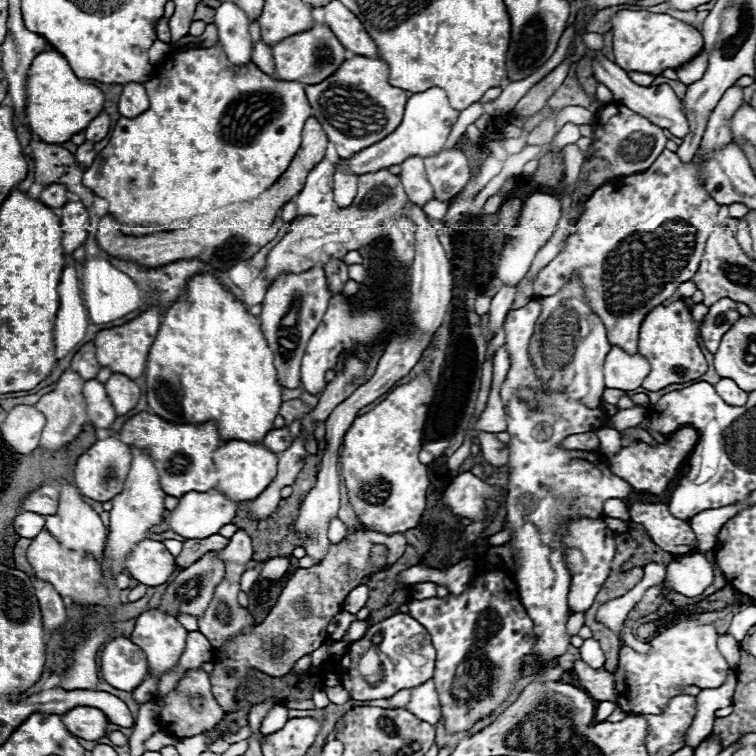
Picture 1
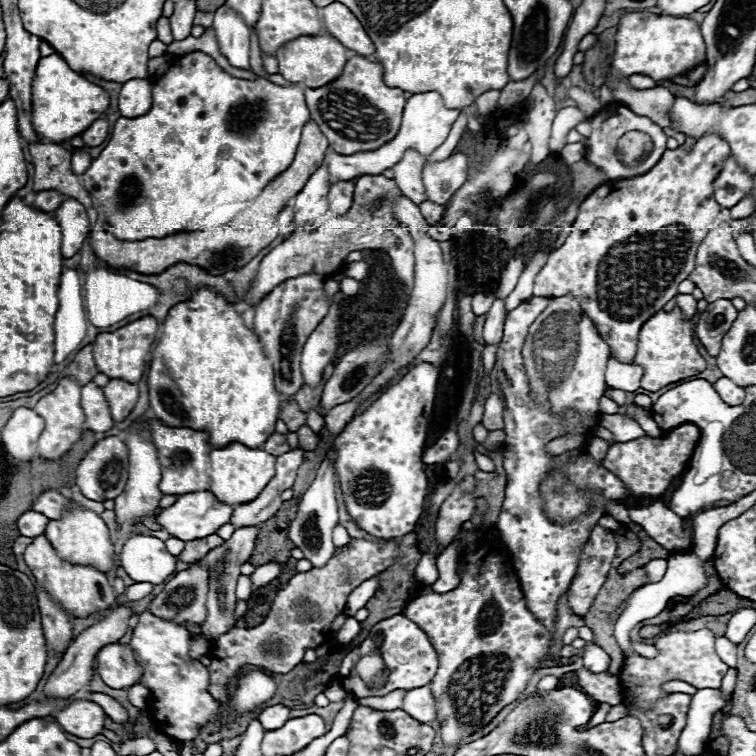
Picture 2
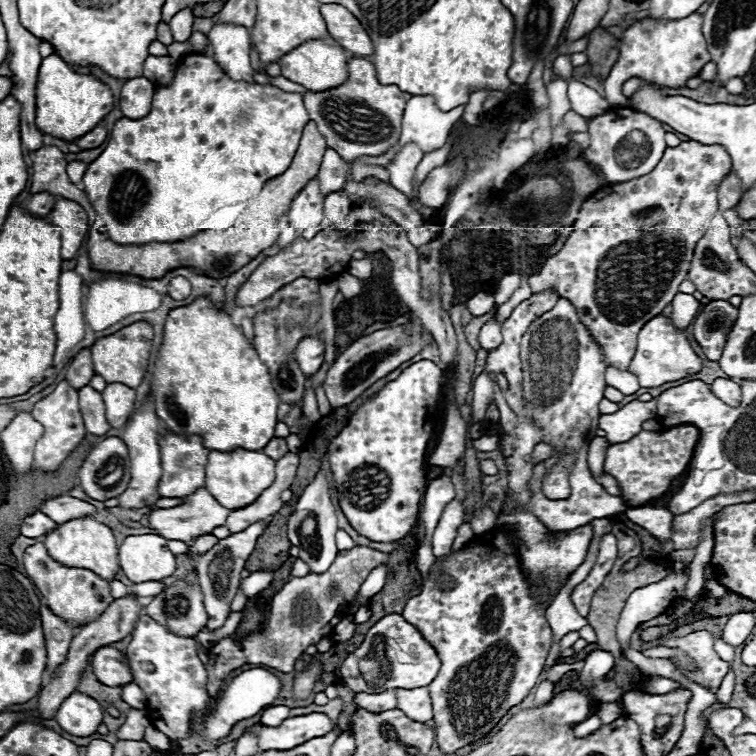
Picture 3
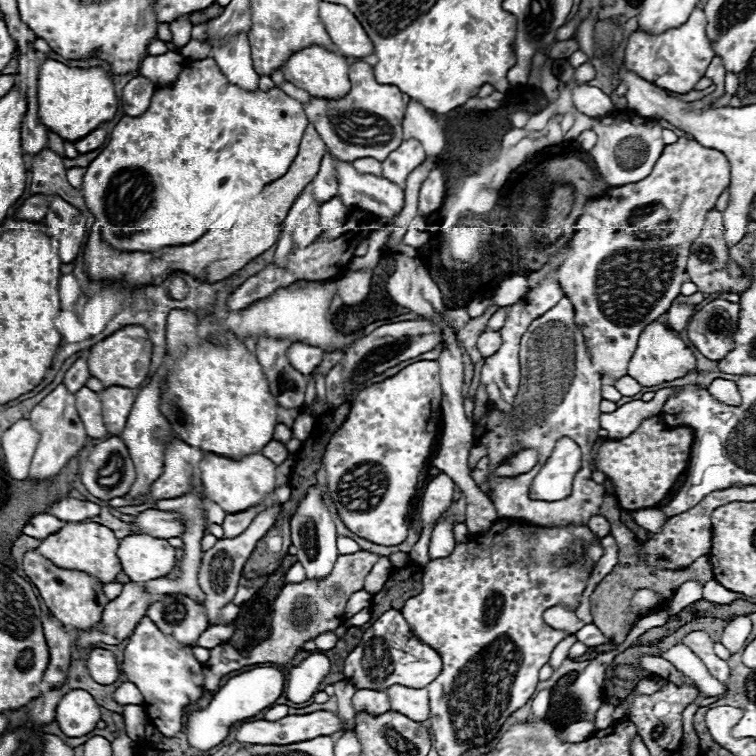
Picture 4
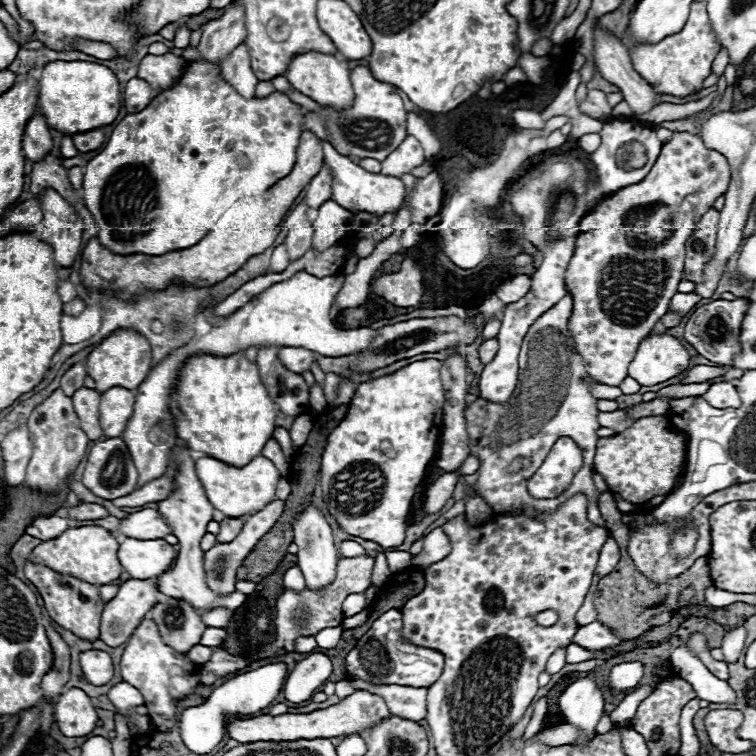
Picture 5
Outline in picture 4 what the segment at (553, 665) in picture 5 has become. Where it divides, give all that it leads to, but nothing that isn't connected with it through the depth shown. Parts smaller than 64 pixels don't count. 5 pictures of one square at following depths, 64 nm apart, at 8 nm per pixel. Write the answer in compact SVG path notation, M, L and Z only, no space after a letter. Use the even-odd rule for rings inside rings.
M570 634L570 636L566 636L566 638L554 648L554 652L552 652L552 656L550 656L550 664L552 664L552 668L558 668L558 666L566 660L568 650L570 650L570 646L572 646L574 642L576 642L576 636Z

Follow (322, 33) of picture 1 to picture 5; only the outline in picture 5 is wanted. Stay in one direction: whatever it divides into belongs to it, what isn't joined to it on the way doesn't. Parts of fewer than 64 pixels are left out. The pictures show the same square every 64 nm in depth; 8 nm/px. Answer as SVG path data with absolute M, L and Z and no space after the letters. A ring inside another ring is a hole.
M304 52L292 58L286 70L288 82L302 94L310 96L318 104L326 104L332 108L348 108L354 100L354 92L350 86L350 76L348 76L348 62L346 60L336 60L332 54L322 54L322 52Z

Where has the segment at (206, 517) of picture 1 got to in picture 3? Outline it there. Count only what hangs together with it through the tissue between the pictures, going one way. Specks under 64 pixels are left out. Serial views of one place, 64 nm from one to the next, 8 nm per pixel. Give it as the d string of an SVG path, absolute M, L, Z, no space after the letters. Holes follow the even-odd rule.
M200 488L198 492L186 496L184 502L174 506L174 508L158 508L158 510L154 510L150 514L150 526L160 536L164 536L168 540L182 540L182 542L188 544L190 540L194 540L198 536L204 536L204 534L210 534L218 526L224 526L228 514L230 514L228 508L222 508L204 488Z

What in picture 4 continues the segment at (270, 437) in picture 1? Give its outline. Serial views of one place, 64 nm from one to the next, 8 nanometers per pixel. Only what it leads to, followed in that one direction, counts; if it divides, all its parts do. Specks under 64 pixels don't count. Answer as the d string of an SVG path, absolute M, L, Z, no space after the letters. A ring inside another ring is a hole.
M270 440L270 442L264 446L262 454L264 454L266 458L270 458L274 464L282 464L282 460L286 460L286 456L288 456L288 450L286 450L286 446L284 446L282 442Z

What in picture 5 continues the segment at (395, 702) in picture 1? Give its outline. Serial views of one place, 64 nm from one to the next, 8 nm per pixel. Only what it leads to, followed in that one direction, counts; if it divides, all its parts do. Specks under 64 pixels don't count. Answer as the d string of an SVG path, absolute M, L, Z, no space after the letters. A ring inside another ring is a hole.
M356 690L352 696L344 698L342 702L324 708L314 710L310 714L282 714L282 716L250 716L250 718L236 718L228 722L228 734L230 738L238 740L240 744L250 742L290 742L290 740L312 740L312 738L334 738L334 736L348 736L348 734L360 734L362 728L370 728L378 724L378 720L384 720L390 716L390 711L384 698L378 694L372 694L368 690Z

